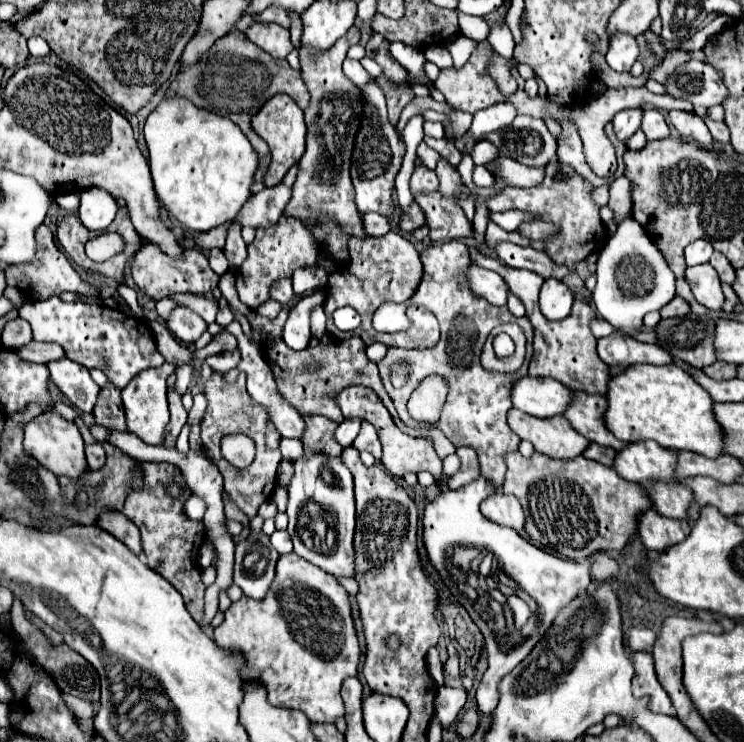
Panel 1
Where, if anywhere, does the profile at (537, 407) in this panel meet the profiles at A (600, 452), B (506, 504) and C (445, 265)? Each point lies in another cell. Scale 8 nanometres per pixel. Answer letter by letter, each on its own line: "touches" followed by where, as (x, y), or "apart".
A: apart
B: apart
C: touches (511, 386)

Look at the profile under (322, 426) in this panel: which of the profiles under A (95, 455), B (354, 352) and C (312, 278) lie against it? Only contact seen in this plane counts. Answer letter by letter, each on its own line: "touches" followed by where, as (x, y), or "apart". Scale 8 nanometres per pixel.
A: apart
B: touches (323, 415)
C: apart

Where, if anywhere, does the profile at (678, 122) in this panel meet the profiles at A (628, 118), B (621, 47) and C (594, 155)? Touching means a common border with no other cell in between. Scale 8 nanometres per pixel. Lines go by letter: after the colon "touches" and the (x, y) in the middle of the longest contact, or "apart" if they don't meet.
A: apart
B: apart
C: touches (680, 110)

